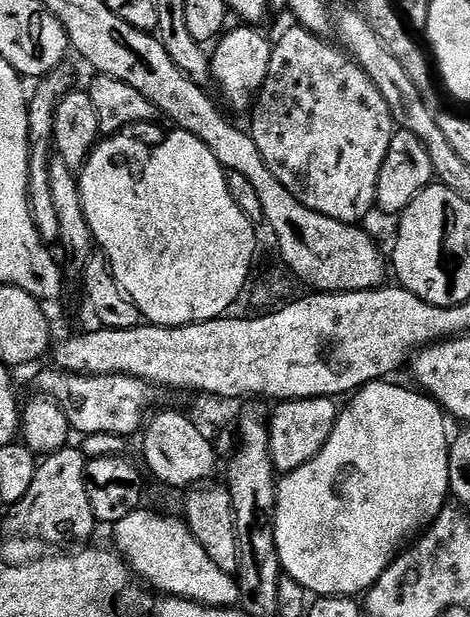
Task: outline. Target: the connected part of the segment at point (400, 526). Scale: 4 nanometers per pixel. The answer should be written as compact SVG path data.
M369 382L356 391L349 407L338 413L327 444L307 464L282 473L276 483L273 535L281 569L310 595L364 595L397 557L401 541L428 527L450 501L447 415L428 394L391 383Z

